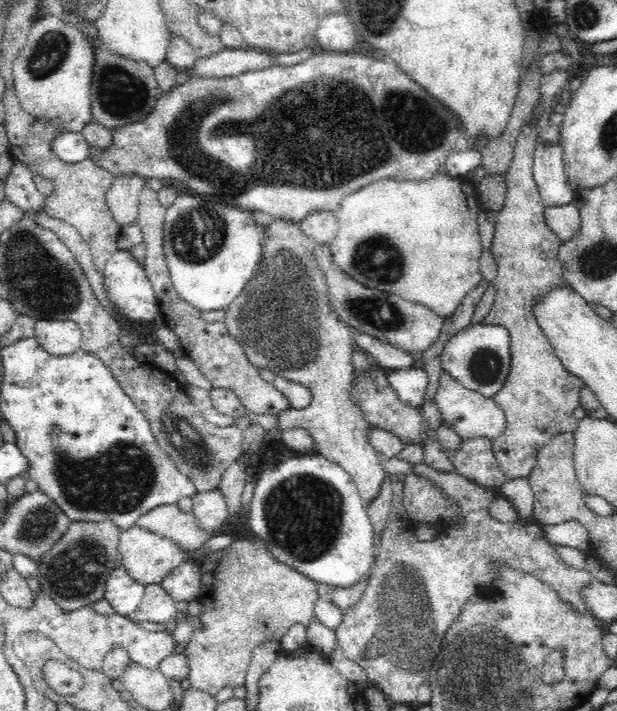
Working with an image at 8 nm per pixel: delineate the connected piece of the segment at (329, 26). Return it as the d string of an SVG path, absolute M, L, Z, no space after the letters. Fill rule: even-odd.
M328 14L320 18L320 26L316 30L316 46L322 52L350 52L356 50L356 28L344 14Z

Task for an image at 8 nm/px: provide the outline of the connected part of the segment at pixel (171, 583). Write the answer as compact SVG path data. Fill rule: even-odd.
M186 562L172 570L160 586L176 600L176 602L192 602L200 596L200 578L198 578L198 566L192 562Z

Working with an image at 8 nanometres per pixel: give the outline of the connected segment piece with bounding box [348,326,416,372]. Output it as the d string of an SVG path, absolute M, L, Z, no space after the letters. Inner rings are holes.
M348 326L348 328L352 330L352 338L354 338L356 350L362 350L362 352L370 354L372 358L376 358L378 368L392 372L392 370L402 370L402 368L408 370L408 368L416 366L412 362L412 356L408 352L392 346L390 342L382 342L376 336L370 336L366 332L360 332L360 330L352 328L352 326Z

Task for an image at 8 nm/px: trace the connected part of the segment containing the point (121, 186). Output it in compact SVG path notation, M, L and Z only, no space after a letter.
M122 176L114 180L106 194L108 210L120 228L132 226L138 222L140 212L140 194L146 180L140 176Z

